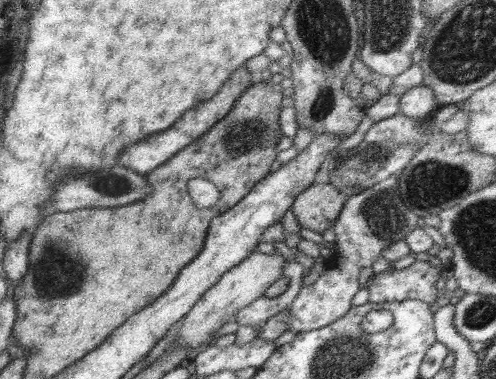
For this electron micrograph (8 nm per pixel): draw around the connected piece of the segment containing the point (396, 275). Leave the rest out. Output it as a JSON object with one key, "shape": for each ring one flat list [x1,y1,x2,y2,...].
{"shape":[[414,260,408,267,388,266,382,273,374,274,367,287,372,306,382,306,384,302,418,300,430,305,439,293,440,268,422,260]]}

